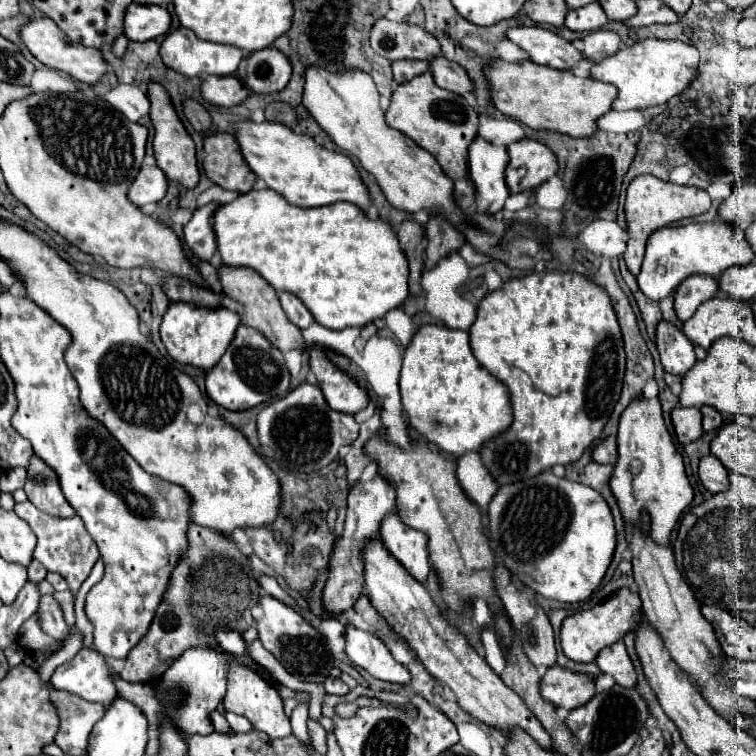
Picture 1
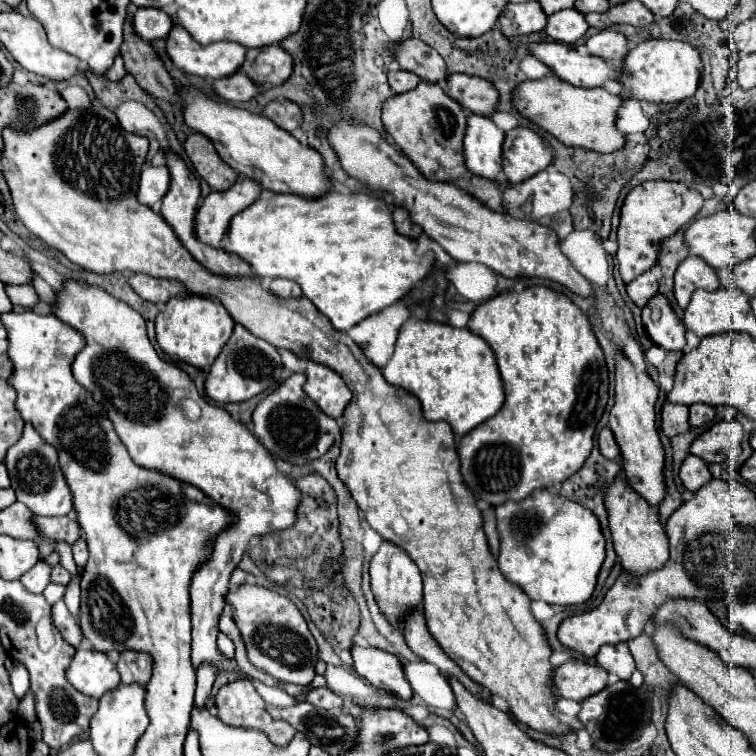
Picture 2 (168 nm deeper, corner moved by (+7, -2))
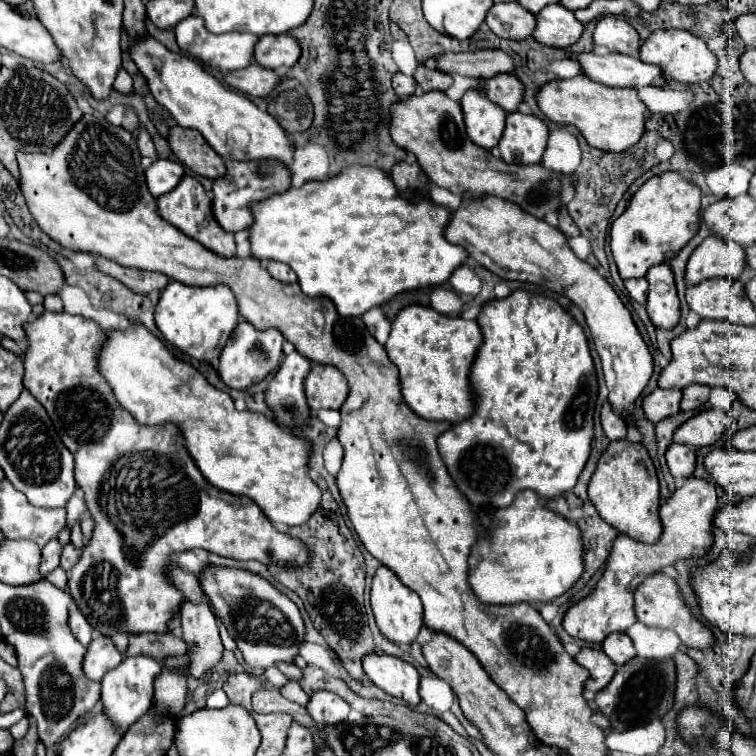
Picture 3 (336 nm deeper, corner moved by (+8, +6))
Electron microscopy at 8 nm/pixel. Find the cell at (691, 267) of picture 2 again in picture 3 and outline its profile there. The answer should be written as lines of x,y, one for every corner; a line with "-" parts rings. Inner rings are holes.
709,236
691,254
687,262
687,284
699,284
707,278
739,278
745,272
745,250
719,236

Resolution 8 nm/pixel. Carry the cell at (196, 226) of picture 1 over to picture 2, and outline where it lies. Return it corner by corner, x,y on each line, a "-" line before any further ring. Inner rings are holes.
240,178
224,192
210,192
196,210
196,240
208,246
220,246
230,218
250,206
260,196
260,192
260,184
252,182
250,178

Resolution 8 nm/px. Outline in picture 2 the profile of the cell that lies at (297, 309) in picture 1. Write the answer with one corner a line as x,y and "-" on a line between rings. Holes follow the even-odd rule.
280,278
272,280
270,292
278,298
284,298
284,300
286,298
302,298
300,286
296,286
296,282
292,282
292,280
280,280

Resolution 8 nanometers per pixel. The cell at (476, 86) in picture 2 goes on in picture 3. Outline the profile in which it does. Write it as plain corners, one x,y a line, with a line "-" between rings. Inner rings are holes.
499,74
479,84
485,88
489,100
497,102
505,112
515,112
523,102
523,82
513,74

